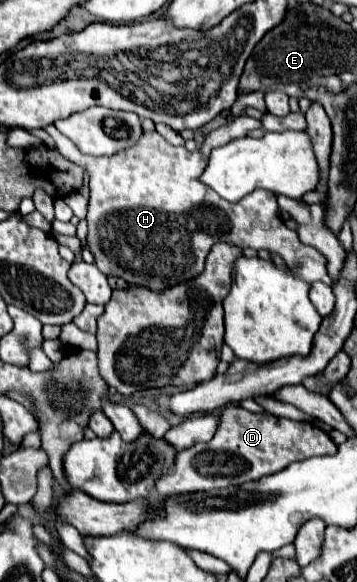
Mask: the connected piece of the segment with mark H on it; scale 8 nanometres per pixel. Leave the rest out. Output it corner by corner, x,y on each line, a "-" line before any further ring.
47,125
45,131
53,137
61,155
85,167
89,173
91,197
89,197
89,211
87,211
87,223
89,223
87,247
95,257
95,265
107,277
109,275
127,277
129,283
143,285
151,291
165,291
173,285
187,283
197,275
201,275
201,271
205,269
205,257
209,249
215,243
223,241
241,249
251,247
255,251
259,249
273,251
281,255
283,261
291,269
295,269
297,275
307,283
315,283
315,281
321,281
325,285
333,283
333,279
327,273
327,259
317,249
303,245
297,239
297,233
287,229
283,221
277,217
277,199
273,193
265,189
257,189
245,195
241,201
229,203
199,181
201,173
207,167
207,157
201,153
201,149
187,151
185,147
173,147
165,143
161,135
151,131
151,133
143,133
141,139
125,151
119,151
109,157
91,157
77,151
77,147
73,147
73,143
69,143
69,139
65,139
55,129
55,125

